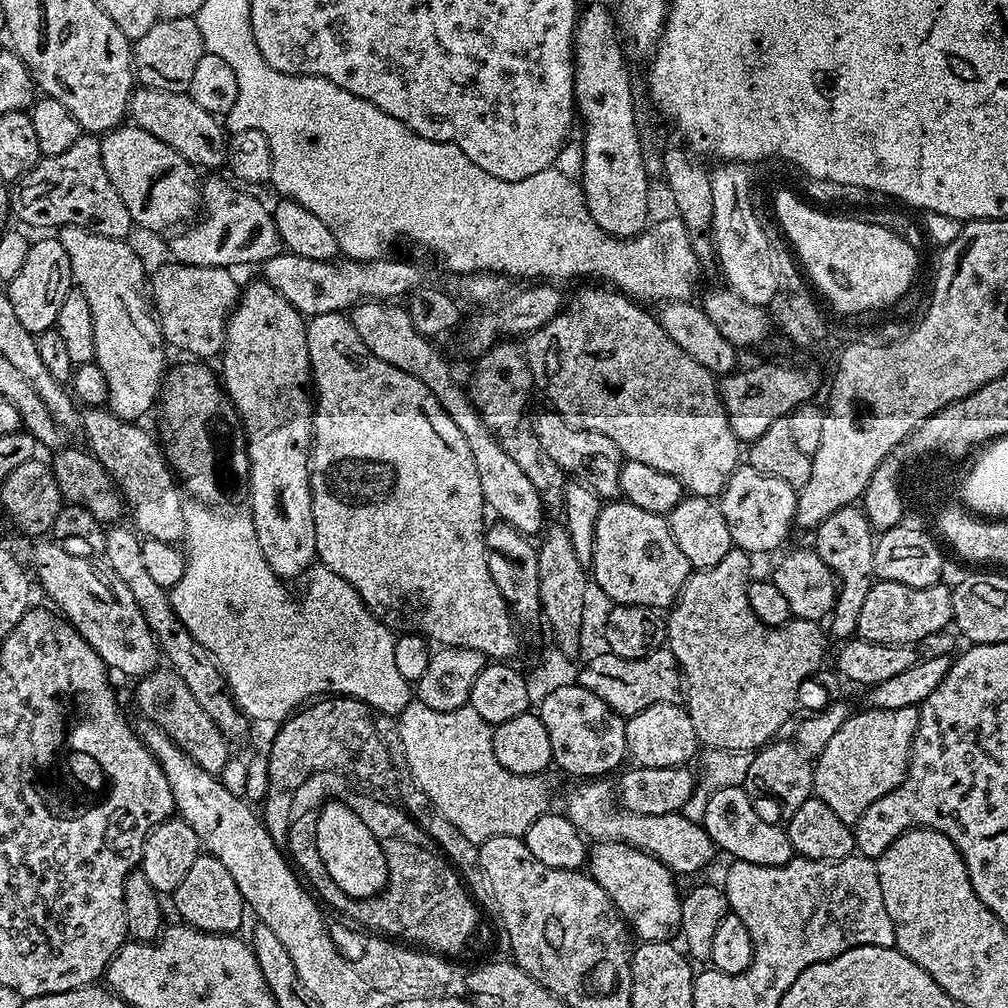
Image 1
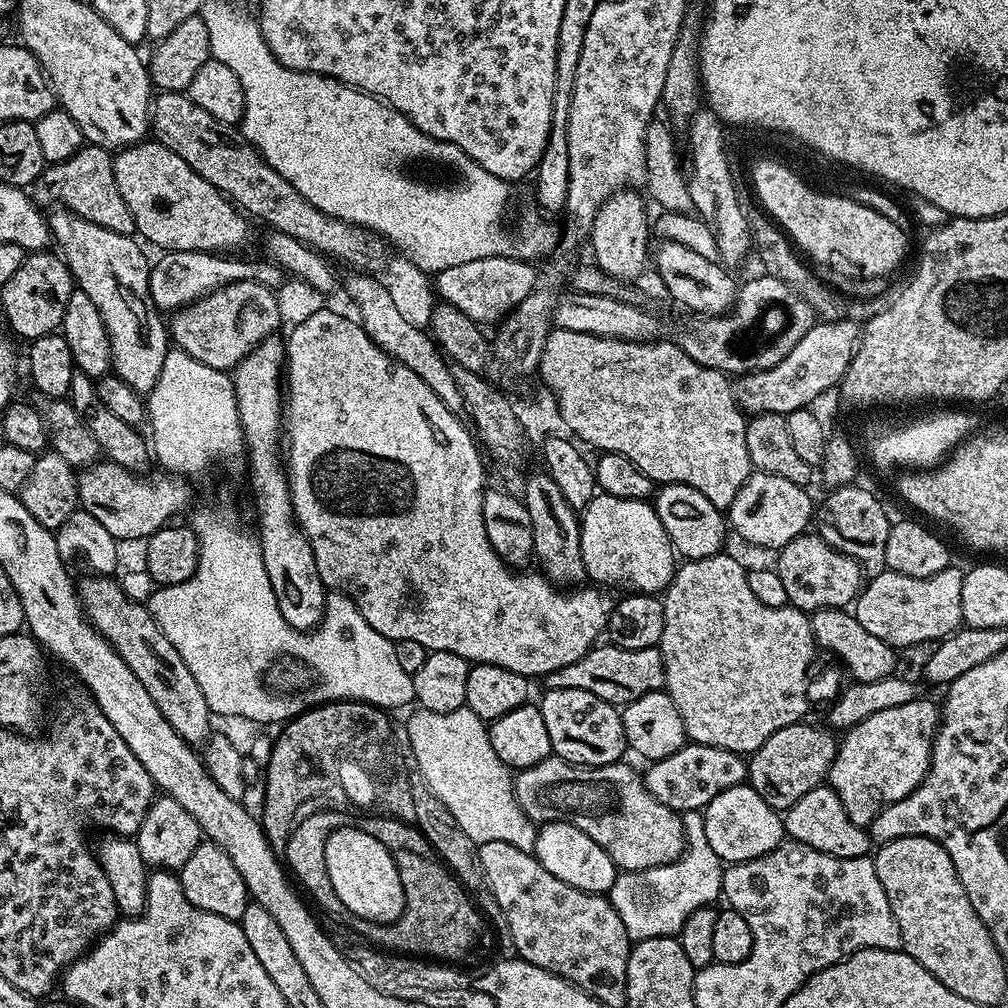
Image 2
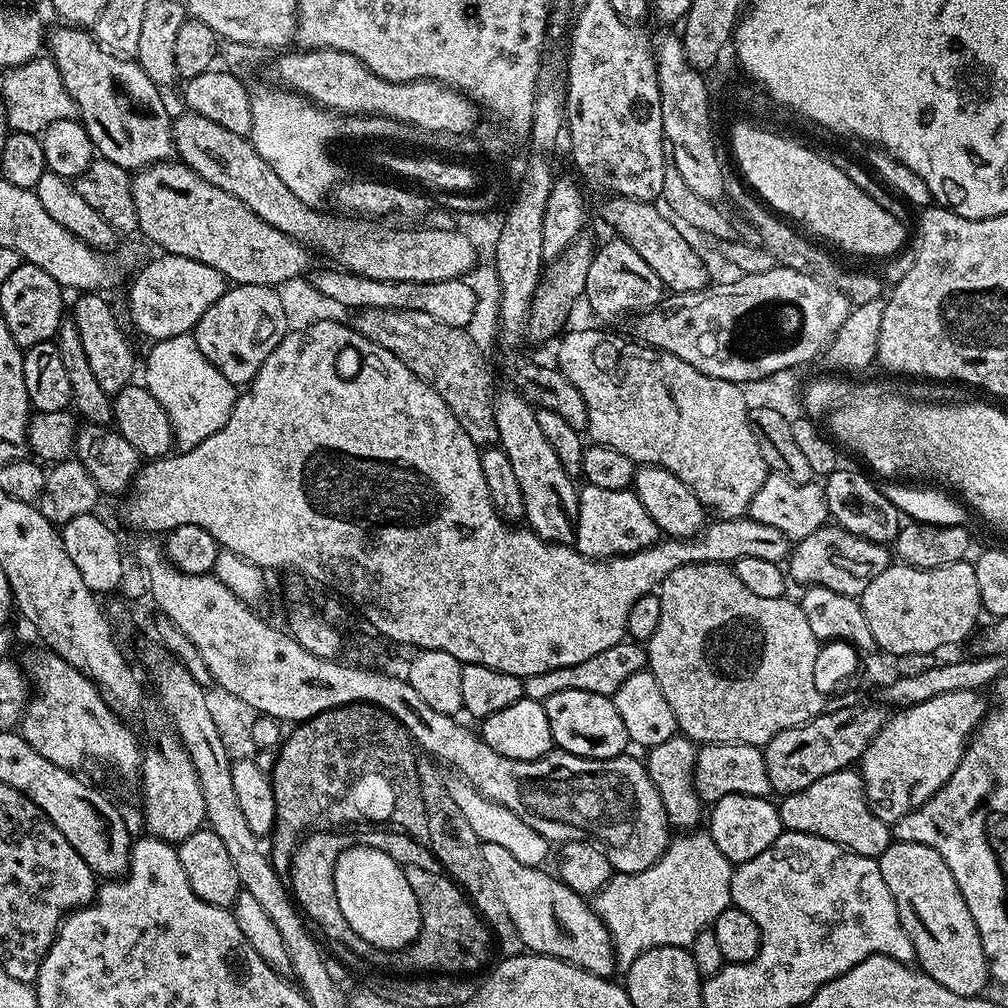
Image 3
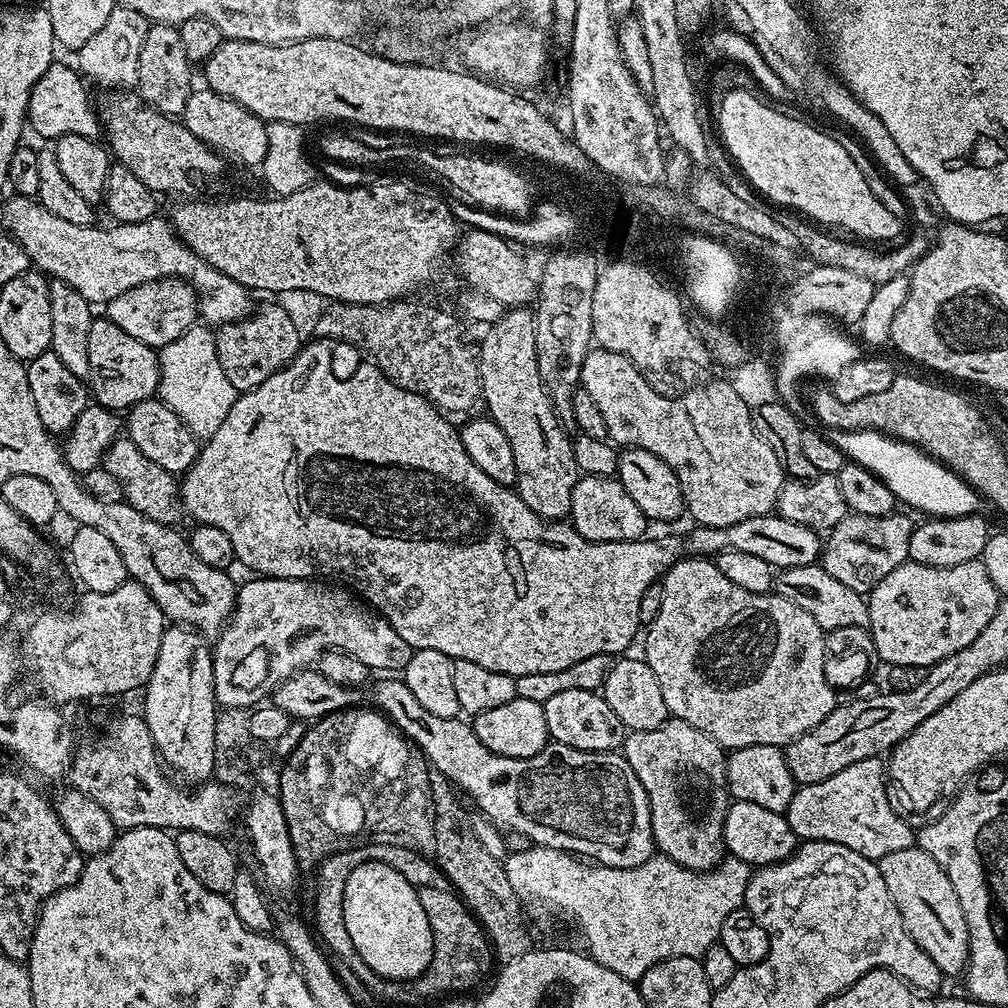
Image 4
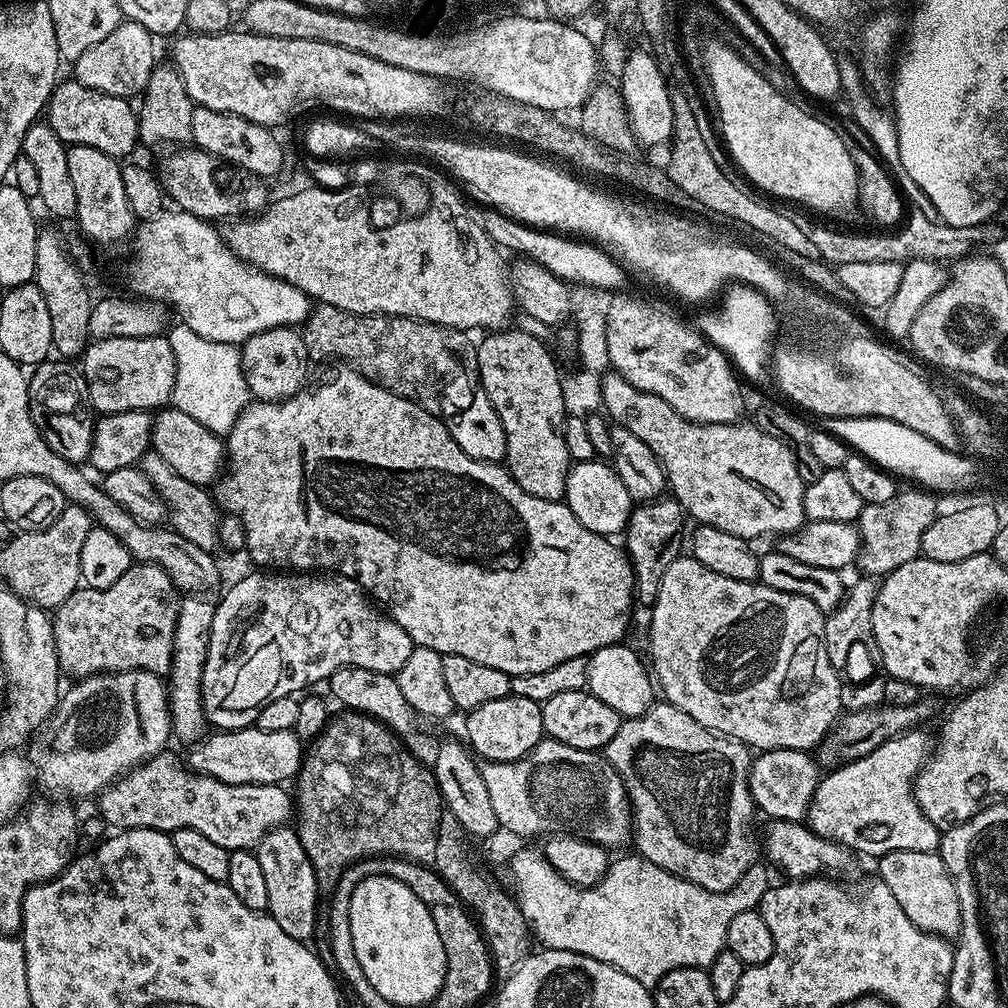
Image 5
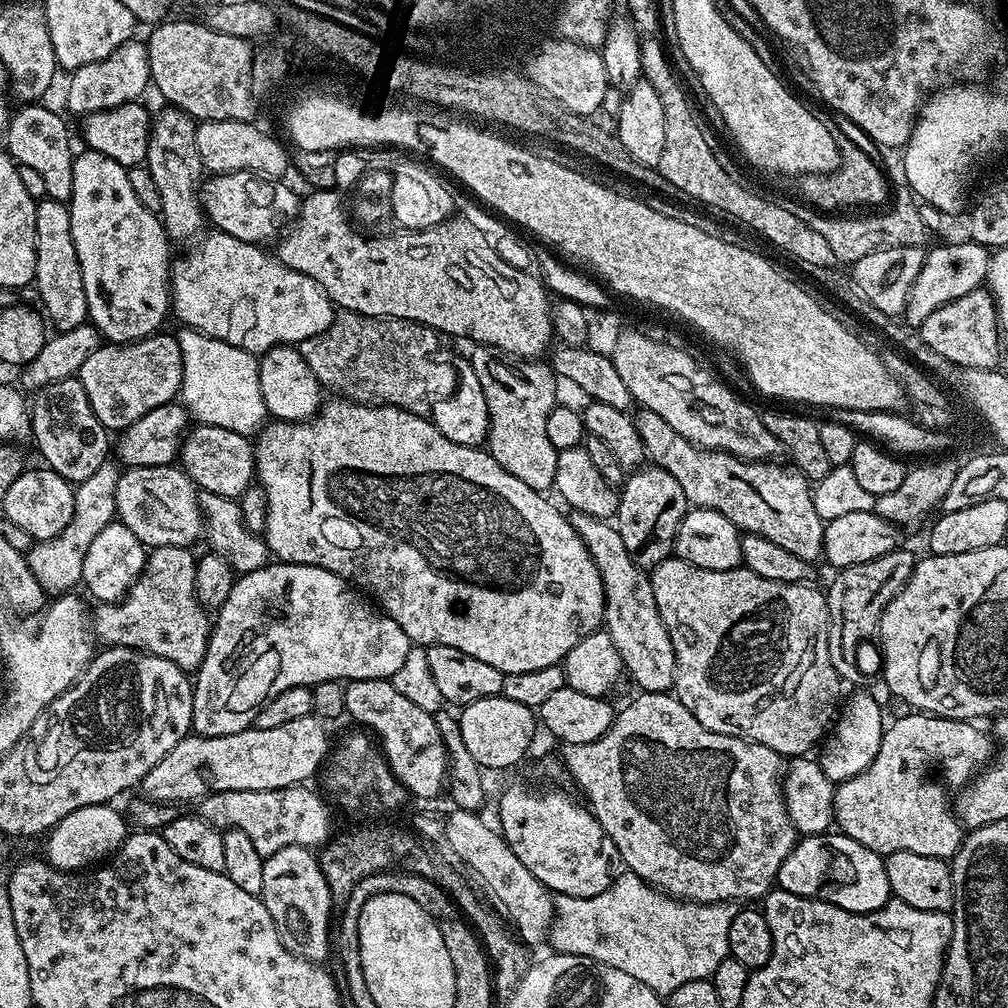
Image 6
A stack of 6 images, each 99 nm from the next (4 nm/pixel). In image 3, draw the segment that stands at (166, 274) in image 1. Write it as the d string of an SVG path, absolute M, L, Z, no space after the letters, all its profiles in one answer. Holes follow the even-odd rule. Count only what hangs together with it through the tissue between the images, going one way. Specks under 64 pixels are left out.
M238 284L229 287L216 302L199 318L191 336L198 342L198 350L206 354L206 362L210 362L231 384L247 386L258 374L262 362L270 358L270 350L282 342L282 338L290 331L285 311L282 310L282 299L275 287L266 284Z

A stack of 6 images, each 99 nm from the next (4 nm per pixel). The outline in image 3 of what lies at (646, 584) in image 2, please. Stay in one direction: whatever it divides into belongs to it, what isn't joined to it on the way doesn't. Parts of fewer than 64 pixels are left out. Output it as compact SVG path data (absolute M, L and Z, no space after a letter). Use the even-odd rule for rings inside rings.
M585 483L579 493L581 502L578 506L574 547L591 560L630 555L661 539L660 527L654 522L654 518L650 518L650 514L646 514L646 506L638 502L635 491L627 488L601 490L598 486Z

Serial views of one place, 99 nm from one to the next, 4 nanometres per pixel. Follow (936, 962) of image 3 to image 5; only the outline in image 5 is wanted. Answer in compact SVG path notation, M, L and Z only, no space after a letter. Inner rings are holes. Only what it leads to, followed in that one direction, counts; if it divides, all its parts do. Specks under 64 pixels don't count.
M894 850L879 857L879 883L890 886L898 906L906 913L906 918L914 922L924 932L932 932L952 942L960 935L960 907L954 882L942 862L939 851Z

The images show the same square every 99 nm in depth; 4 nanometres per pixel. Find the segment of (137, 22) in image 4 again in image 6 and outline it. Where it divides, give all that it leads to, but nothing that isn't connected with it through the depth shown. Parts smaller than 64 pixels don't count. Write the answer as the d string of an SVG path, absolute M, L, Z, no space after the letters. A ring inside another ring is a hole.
M133 38L112 54L106 54L106 58L71 69L69 76L72 77L68 80L68 108L77 118L139 101L140 95L149 91L152 78L148 45L143 39Z

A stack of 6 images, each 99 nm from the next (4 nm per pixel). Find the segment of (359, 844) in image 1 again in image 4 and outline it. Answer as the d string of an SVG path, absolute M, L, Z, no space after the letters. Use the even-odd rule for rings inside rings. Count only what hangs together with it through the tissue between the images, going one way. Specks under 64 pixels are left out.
M362 862L362 866L350 870L344 887L344 921L356 952L377 976L407 982L432 965L432 931L419 891L394 866Z

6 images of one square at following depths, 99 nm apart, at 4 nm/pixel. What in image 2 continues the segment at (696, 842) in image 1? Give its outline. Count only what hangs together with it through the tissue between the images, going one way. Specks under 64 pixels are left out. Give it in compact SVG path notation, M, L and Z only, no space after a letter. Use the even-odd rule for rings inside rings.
M553 754L534 766L519 769L515 773L514 783L518 802L529 818L543 823L555 820L573 823L606 850L616 863L617 869L626 872L645 872L647 868L657 868L679 860L686 850L688 843L684 834L683 817L654 798L654 794L644 784L641 773L639 771L636 773L628 762L591 768L571 764Z

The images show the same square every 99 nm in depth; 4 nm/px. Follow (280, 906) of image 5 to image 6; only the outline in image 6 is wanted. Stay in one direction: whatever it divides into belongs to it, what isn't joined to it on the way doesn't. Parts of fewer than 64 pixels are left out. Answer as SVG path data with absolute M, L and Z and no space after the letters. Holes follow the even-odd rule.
M297 844L266 856L262 866L262 899L282 938L282 946L298 958L323 965L328 956L328 923L334 909L319 859Z

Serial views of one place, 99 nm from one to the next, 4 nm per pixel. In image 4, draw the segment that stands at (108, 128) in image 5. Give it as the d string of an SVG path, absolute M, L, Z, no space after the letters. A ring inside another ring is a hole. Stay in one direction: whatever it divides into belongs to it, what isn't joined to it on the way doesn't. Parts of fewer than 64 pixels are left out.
M53 62L38 78L29 95L27 123L38 135L45 136L48 142L55 142L66 134L78 134L96 140L102 132L97 105L92 105L92 100L88 97L89 85L85 77L81 76L71 63L68 64Z

